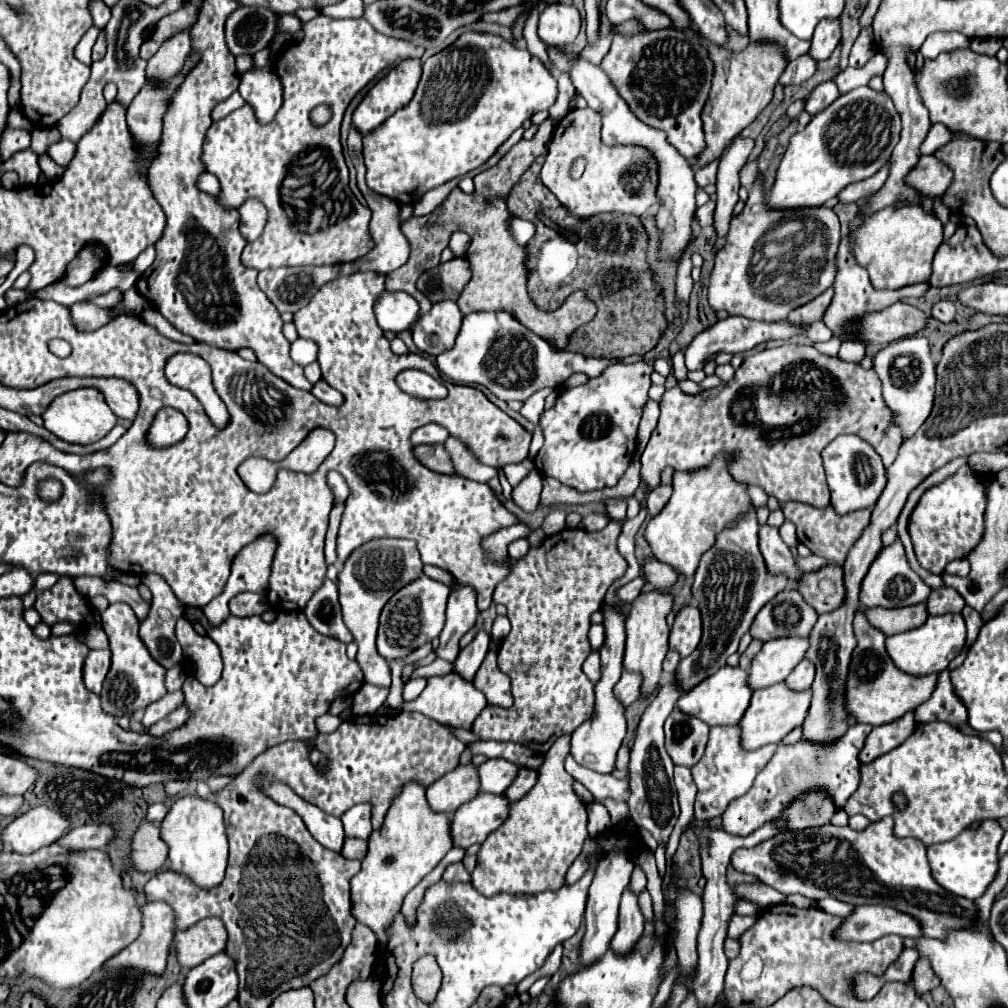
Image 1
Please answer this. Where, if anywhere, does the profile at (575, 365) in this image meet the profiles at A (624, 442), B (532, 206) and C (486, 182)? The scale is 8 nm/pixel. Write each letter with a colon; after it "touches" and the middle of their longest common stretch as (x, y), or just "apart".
A: touches (603, 370)
B: touches (589, 355)
C: touches (516, 320)

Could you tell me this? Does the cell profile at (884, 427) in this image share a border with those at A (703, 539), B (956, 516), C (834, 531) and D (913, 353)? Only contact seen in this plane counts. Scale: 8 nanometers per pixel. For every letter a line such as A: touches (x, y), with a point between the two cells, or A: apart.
A: touches (711, 464)
B: apart
C: touches (805, 502)
D: touches (887, 404)

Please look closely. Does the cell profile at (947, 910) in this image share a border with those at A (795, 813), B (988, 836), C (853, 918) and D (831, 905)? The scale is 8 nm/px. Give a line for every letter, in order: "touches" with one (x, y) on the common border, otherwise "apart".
A: touches (808, 826)
B: touches (937, 883)
C: touches (896, 910)
D: touches (838, 900)

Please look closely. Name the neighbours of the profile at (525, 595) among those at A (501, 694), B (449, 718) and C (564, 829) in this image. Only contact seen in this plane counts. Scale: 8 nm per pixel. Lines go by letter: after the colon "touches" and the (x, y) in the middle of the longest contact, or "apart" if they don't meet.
A: touches (509, 683)
B: touches (477, 716)
C: touches (555, 740)

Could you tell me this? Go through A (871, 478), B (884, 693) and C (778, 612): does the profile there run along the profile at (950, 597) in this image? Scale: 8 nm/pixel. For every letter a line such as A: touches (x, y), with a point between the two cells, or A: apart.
A: apart
B: apart
C: apart

